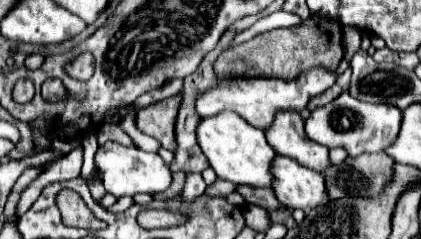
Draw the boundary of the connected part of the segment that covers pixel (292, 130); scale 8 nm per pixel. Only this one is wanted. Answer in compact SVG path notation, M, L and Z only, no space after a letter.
M278 113L272 127L266 131L266 139L278 155L292 157L294 161L300 161L300 165L308 165L308 169L316 169L318 173L324 173L324 169L332 165L328 149L308 139L304 133L304 119L300 113Z

